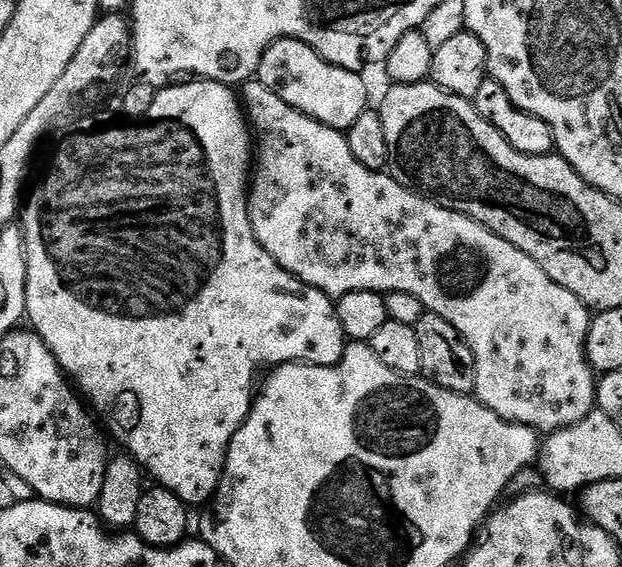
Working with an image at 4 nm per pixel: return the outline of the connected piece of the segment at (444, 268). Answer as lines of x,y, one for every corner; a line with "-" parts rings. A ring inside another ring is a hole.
259,82
245,83
242,91
244,91
244,96
242,92
242,104
246,109
246,119
254,133
254,171
250,176
248,213
258,242
266,250
266,254
270,254
270,258
274,258
274,262
278,262
278,266
285,268
291,276
299,278
303,284
314,286
333,298
339,298
358,290
370,290
381,294
390,292
414,294
414,298
418,298
418,302
422,302
422,306
427,311
446,318
446,322
450,322
450,326
454,326
454,330
458,330
458,334
470,346
476,363
475,399
479,400
482,406
494,410
494,414
498,414
503,420
508,420
512,424
533,428
538,434
549,434
582,422
597,407
598,376
592,371
588,356
584,353
590,323
588,305
582,303
574,294
570,294
570,290
566,290
566,286
558,286
558,282
554,282
550,278
550,274
546,274
546,270
542,270
542,266
538,266
538,262
534,262
534,258
522,254
522,250
518,250
518,246
510,246
510,242
498,238
498,234
486,230
486,226
482,226
454,210
435,204
434,201
418,195
417,192
412,192
406,186
399,184
387,171
375,172
362,166
362,162
358,162
358,158
354,158
354,154
350,154
348,137
341,129
326,126
322,122
294,110
294,106
282,102
282,98
278,98
278,94
274,94
266,85

